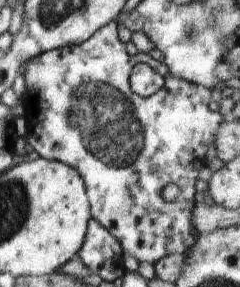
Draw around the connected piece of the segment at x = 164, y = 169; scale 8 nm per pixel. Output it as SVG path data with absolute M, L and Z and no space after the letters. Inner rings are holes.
M116 21L107 23L104 27L98 29L90 39L83 41L80 45L68 45L64 48L53 49L34 57L28 61L28 67L22 73L26 82L26 93L23 98L29 111L29 132L25 137L29 144L29 149L36 151L40 158L48 161L59 161L76 169L85 183L86 195L89 201L89 208L92 219L96 220L104 229L107 229L119 242L124 250L124 253L132 255L140 264L151 263L155 264L163 257L170 254L184 254L191 248L196 240L200 237L200 233L193 227L192 217L193 209L195 208L194 195L197 192L194 188L194 183L199 178L200 169L206 166L206 152L208 145L214 143L215 135L224 119L224 116L219 112L213 112L208 108L208 103L211 100L210 94L212 90L206 86L192 84L189 81L174 77L170 72L165 71L164 63L152 58L148 53L138 52L135 56L127 54L125 44L118 38ZM143 63L149 65L152 69L163 72L164 85L155 94L150 97L143 98L136 95L131 90L129 77L134 65ZM175 183L180 189L180 193L176 195L172 201L167 201L162 198L162 190L166 185Z

